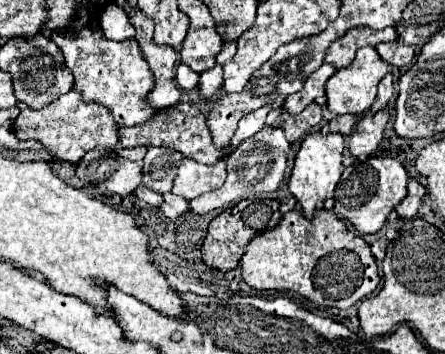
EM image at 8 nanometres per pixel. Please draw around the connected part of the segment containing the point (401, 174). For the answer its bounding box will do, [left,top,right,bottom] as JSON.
[334,156,408,234]

